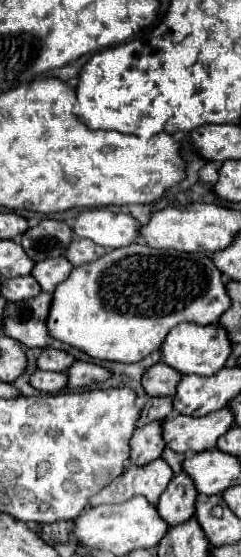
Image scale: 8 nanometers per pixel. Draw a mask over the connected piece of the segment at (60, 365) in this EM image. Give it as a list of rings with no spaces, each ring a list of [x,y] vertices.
[[[43,349],[41,355],[39,355],[39,359],[37,359],[37,369],[43,369],[43,371],[61,371],[61,373],[65,373],[65,371],[71,367],[73,361],[75,361],[75,359],[73,359],[69,353],[65,353],[65,351]]]

